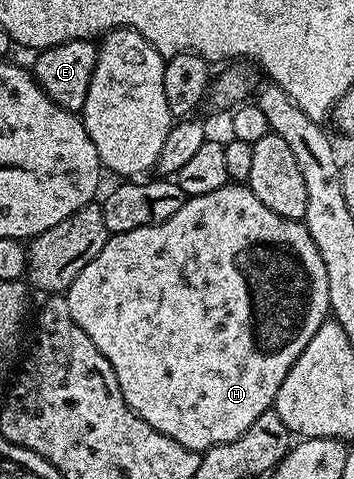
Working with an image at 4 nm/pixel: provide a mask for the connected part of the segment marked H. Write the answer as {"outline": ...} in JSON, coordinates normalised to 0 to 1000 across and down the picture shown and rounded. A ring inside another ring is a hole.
{"outline":[[[641,382],[588,407],[528,411],[520,432],[508,432],[486,457],[463,457],[463,466],[314,491],[294,516],[282,516],[282,532],[271,532],[271,541],[215,574],[181,618],[203,666],[215,666],[237,699],[271,716],[282,741],[316,758],[316,775],[328,775],[362,850],[373,850],[373,858],[384,858],[384,866],[441,900],[551,942],[579,942],[605,929],[678,916],[689,900],[746,866],[746,858],[768,852],[780,816],[791,816],[791,800],[802,800],[802,783],[814,783],[847,733],[870,724],[870,708],[893,699],[932,653],[927,566],[915,566],[915,541],[904,541],[904,524],[893,524],[893,507],[881,507],[881,491],[870,491],[862,468],[802,457],[780,449],[780,441],[757,441],[757,432],[746,432],[746,424],[734,424],[734,415],[723,415],[709,395],[684,382]]]}

